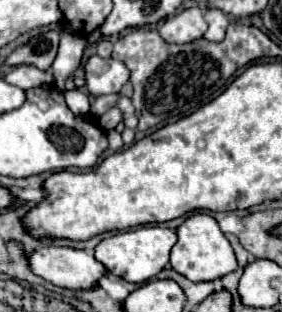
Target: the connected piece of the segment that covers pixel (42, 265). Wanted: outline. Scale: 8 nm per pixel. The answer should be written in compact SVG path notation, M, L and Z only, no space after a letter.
M45 246L29 254L31 270L43 280L69 288L69 290L89 290L105 274L105 266L97 262L85 250Z

